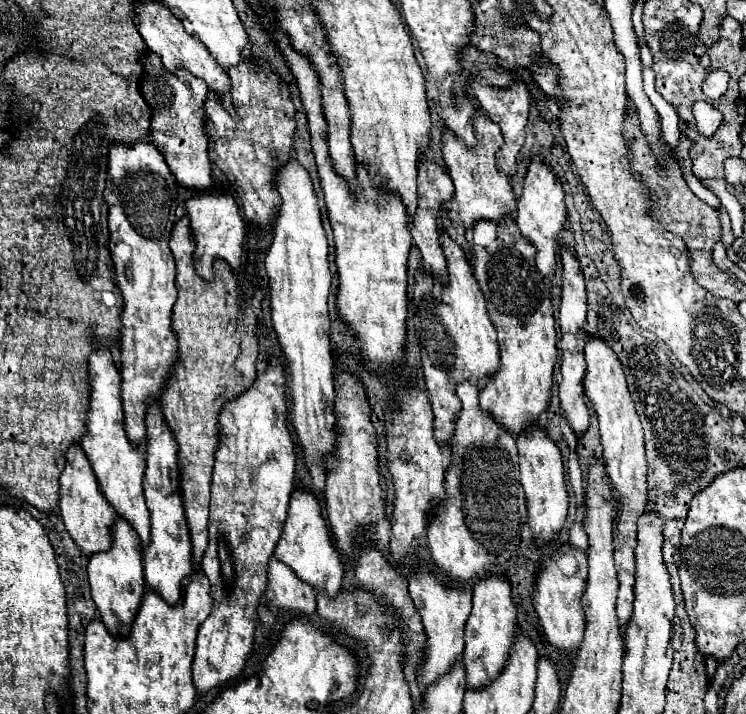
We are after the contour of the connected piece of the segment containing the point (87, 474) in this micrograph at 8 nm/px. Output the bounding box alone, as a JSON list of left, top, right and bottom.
[60,444,116,556]

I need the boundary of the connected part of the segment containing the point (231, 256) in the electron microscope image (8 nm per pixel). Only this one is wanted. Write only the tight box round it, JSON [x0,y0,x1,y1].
[184,196,246,282]

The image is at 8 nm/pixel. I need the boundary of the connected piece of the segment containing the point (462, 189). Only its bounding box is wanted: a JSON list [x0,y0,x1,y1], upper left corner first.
[438,106,518,260]

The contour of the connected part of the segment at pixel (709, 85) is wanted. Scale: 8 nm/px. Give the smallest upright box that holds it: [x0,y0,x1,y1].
[702,70,730,100]

